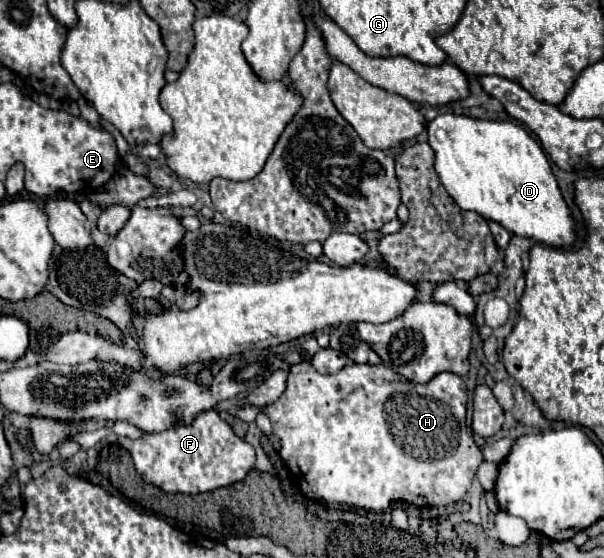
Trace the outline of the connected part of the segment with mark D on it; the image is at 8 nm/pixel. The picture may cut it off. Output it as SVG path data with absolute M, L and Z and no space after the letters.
M440 114L426 126L428 144L434 150L436 174L452 196L452 200L462 208L502 224L508 232L516 236L534 238L554 248L564 248L574 242L574 220L550 170L548 158L540 144L516 122L494 122L482 118L468 118L458 114Z

